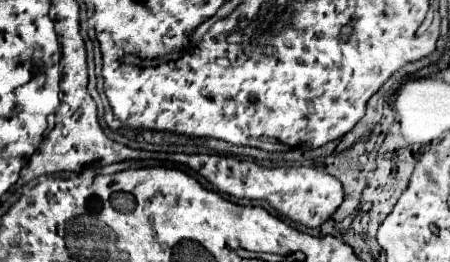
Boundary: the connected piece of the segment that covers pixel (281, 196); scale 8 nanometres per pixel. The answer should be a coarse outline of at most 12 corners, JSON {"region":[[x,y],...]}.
{"region":[[162,153],[218,191],[318,229],[344,199],[321,167]]}

